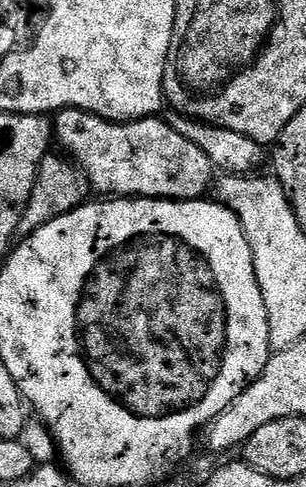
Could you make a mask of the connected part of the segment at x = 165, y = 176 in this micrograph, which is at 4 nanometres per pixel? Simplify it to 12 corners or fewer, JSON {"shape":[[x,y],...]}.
{"shape":[[63,108],[54,136],[102,198],[200,200],[216,169],[162,118]]}

